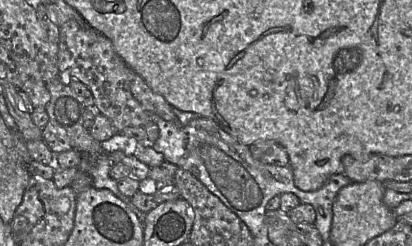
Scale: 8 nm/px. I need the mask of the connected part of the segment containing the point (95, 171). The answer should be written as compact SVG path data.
M103 152L96 161L95 165L89 165L89 162L85 157L82 158L81 165L78 167L79 170L87 172L92 176L93 187L97 189L108 189L115 196L117 196L121 201L128 205L128 207L137 215L140 222L144 223L145 213L136 208L132 202L131 198L120 193L117 181L115 181L110 176L110 170L113 163L111 162L108 153Z

